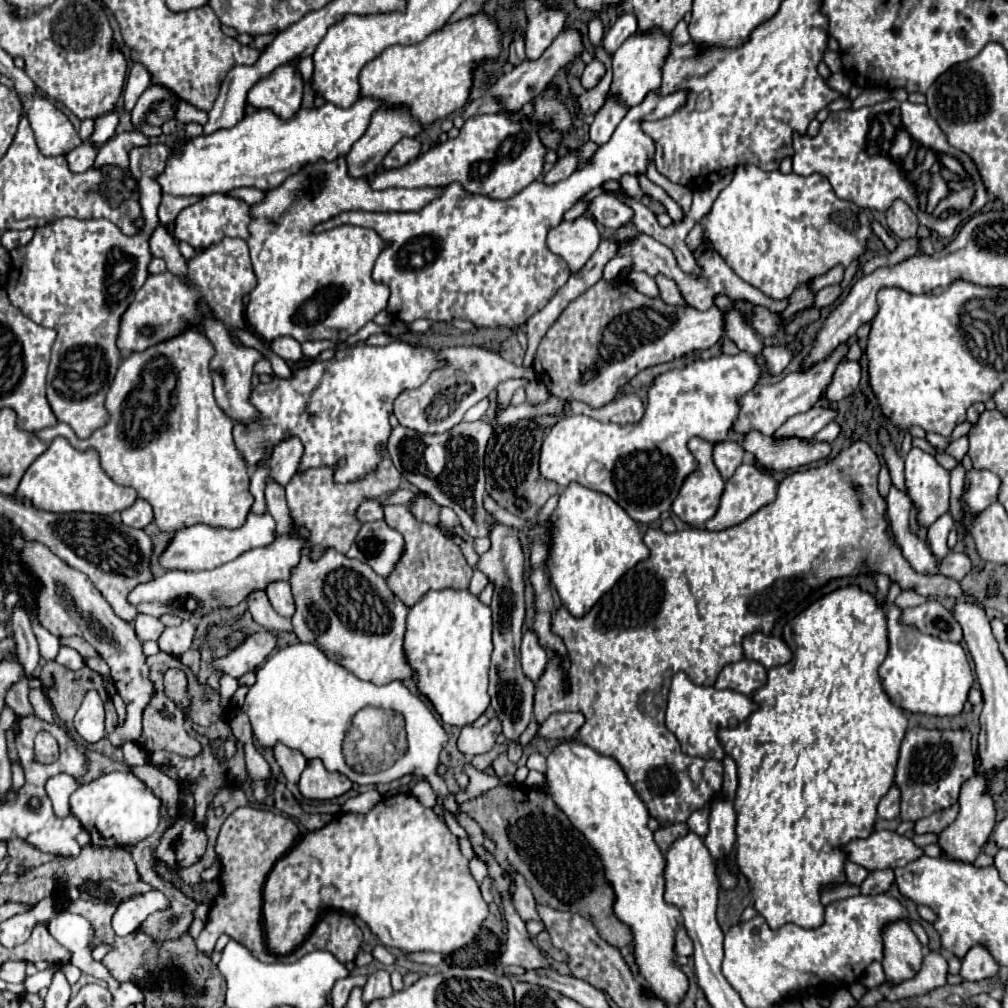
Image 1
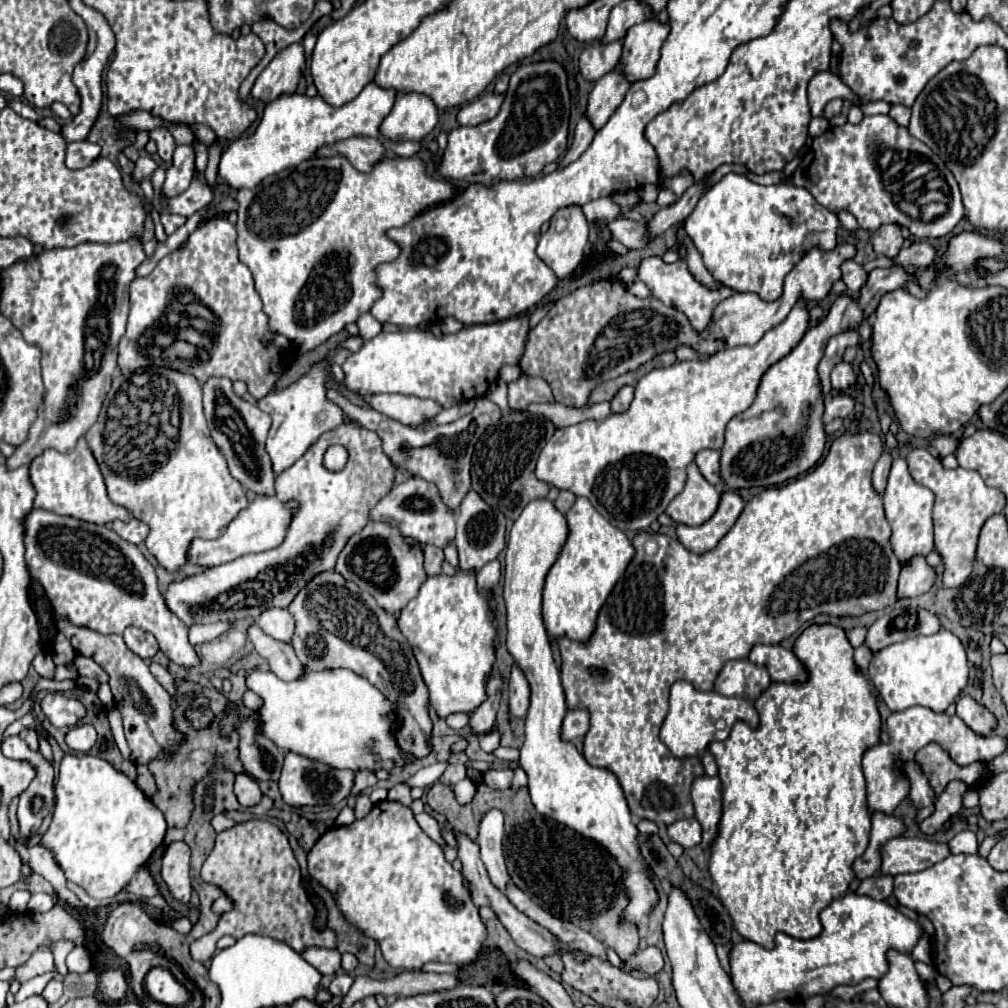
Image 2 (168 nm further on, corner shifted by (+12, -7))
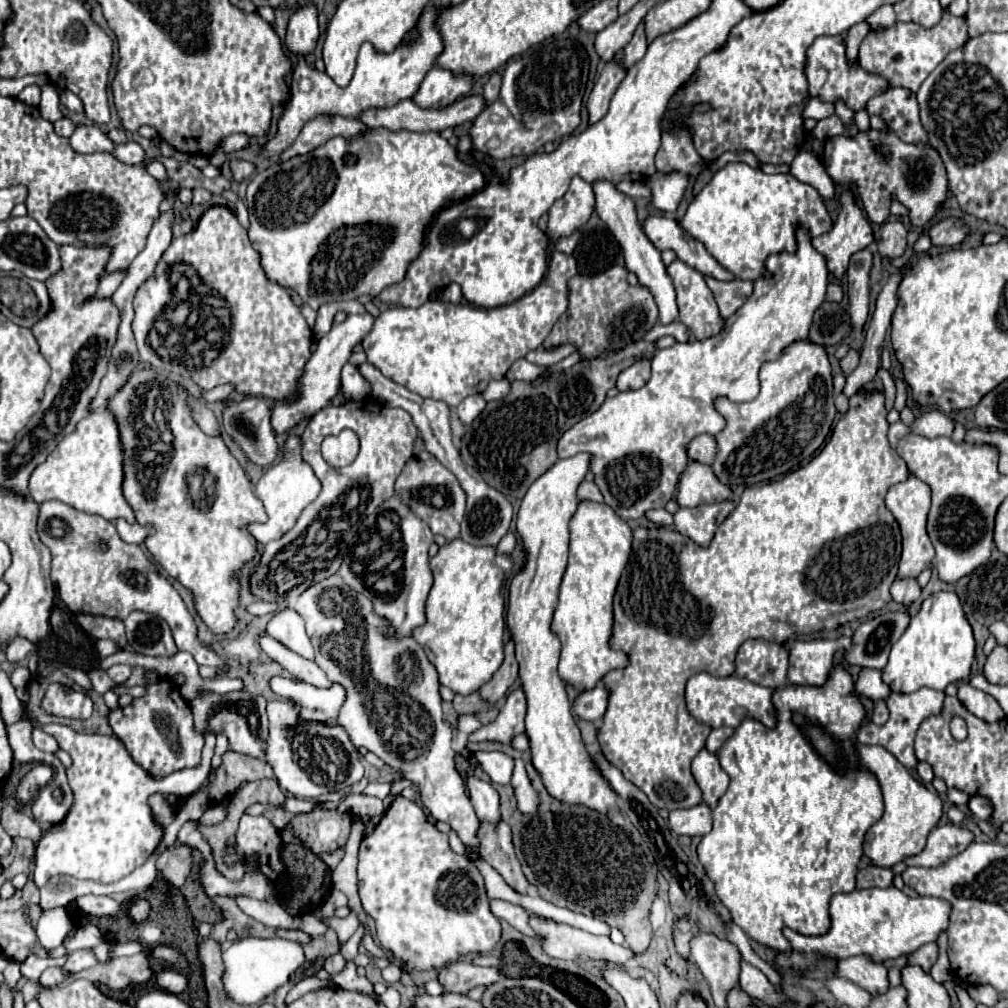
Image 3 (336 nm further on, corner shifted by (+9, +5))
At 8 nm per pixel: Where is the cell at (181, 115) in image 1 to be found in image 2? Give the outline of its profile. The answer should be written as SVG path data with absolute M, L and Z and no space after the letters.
M192 125L190 129L192 129L192 133L196 133L196 135L198 135L200 143L204 143L206 147L210 147L210 145L216 145L218 137L216 137L216 133L214 133L214 131L210 131L208 127L204 127L204 125Z

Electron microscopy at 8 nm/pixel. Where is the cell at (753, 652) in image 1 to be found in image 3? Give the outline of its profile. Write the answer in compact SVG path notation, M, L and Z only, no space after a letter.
M844 636L835 641L783 641L789 653L789 681L795 685L823 685L837 649L849 649L851 645L852 638Z

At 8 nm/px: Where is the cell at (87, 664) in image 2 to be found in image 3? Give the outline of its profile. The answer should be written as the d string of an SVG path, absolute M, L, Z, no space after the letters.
M113 665L107 673L109 673L109 677L111 677L113 681L125 683L125 681L129 679L129 675L131 675L131 667L127 667L127 665Z

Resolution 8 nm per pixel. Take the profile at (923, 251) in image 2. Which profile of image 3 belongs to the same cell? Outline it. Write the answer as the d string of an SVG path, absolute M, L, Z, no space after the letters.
M947 219L947 221L935 223L927 235L933 247L955 247L965 237L965 225L959 219Z

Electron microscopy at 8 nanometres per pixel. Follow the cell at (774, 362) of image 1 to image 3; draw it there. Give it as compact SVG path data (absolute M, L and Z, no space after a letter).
M805 229L797 231L797 253L781 253L769 257L765 267L771 271L769 279L755 281L753 295L737 309L729 319L725 319L719 335L703 339L703 341L687 341L675 343L669 349L659 349L651 359L651 379L647 385L635 391L623 391L613 399L605 399L605 403L589 417L581 419L573 427L569 427L561 439L557 441L557 455L563 459L567 455L589 453L589 469L593 473L593 481L599 487L605 503L621 517L621 519L639 519L649 509L661 509L673 497L679 475L685 471L689 463L687 443L701 433L717 435L725 427L725 419L715 409L717 397L727 397L729 401L751 401L759 393L759 367L765 361L777 359L781 349L785 349L795 339L805 339L809 335L809 327L813 323L813 313L825 299L825 287L829 279L829 271L821 253L817 253L811 245L811 237Z

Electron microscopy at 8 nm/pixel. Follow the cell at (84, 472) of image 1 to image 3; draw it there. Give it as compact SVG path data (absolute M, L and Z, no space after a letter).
M93 411L77 423L75 433L67 435L49 453L49 457L35 467L29 479L29 495L37 503L57 499L75 507L77 511L101 515L109 521L123 517L129 523L135 523L133 509L121 495L121 483L123 463L117 425L107 411Z

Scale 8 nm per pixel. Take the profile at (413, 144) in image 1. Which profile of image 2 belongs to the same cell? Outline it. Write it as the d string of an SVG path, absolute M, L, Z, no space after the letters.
M350 137L336 141L332 145L320 147L316 151L316 157L332 157L332 155L342 155L346 157L358 171L368 173L372 165L386 153L382 143L372 137Z

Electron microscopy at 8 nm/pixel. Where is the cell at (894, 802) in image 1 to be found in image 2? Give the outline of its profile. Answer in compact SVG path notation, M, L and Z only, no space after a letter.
M920 705L892 713L886 719L886 731L890 735L890 741L866 749L866 753L862 757L862 771L864 771L866 783L868 783L868 805L872 811L882 811L882 813L892 813L900 805L900 801L908 795L910 781L906 779L906 775L896 771L896 763L908 763L910 759L914 759L914 755L920 747L936 741L950 753L950 757L958 765L968 765L978 759L990 761L1006 751L1004 737L998 737L998 735L978 737L964 725L964 721L958 715L948 715L946 711L936 713L936 711L930 711L928 707L920 707Z

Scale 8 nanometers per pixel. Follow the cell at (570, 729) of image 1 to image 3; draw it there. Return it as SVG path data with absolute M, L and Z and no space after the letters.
M597 683L589 691L581 691L577 695L577 699L573 701L573 715L577 715L579 719L585 719L585 721L597 721L605 713L607 697L609 697L609 693L605 691L603 683Z

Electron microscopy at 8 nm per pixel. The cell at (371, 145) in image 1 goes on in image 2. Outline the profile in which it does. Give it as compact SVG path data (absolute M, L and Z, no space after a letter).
M404 93L398 95L380 131L392 141L420 141L436 127L438 117L440 109L428 95Z

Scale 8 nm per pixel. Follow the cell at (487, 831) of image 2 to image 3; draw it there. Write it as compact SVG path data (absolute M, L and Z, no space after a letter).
M467 777L467 791L471 805L481 823L489 823L489 825L501 823L499 795L487 781L481 781L477 777Z

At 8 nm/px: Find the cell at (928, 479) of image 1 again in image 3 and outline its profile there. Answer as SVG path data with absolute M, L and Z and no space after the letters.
M909 475L907 481L897 483L889 489L889 493L885 497L885 505L893 513L893 517L897 519L899 529L901 529L901 537L903 537L903 553L901 553L897 577L899 579L917 577L925 567L933 565L933 557L935 557L931 539L927 535L927 515L929 515L929 507L931 507L929 485L923 483L921 479L917 479L915 475Z

